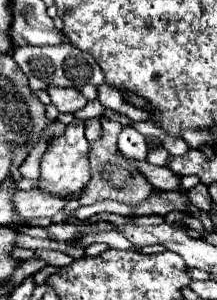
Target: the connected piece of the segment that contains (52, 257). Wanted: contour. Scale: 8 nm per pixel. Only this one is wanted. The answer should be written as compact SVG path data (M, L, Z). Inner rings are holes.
M38 249L35 250L36 255L47 262L48 265L55 266L57 268L64 267L72 263L74 259L60 251Z

